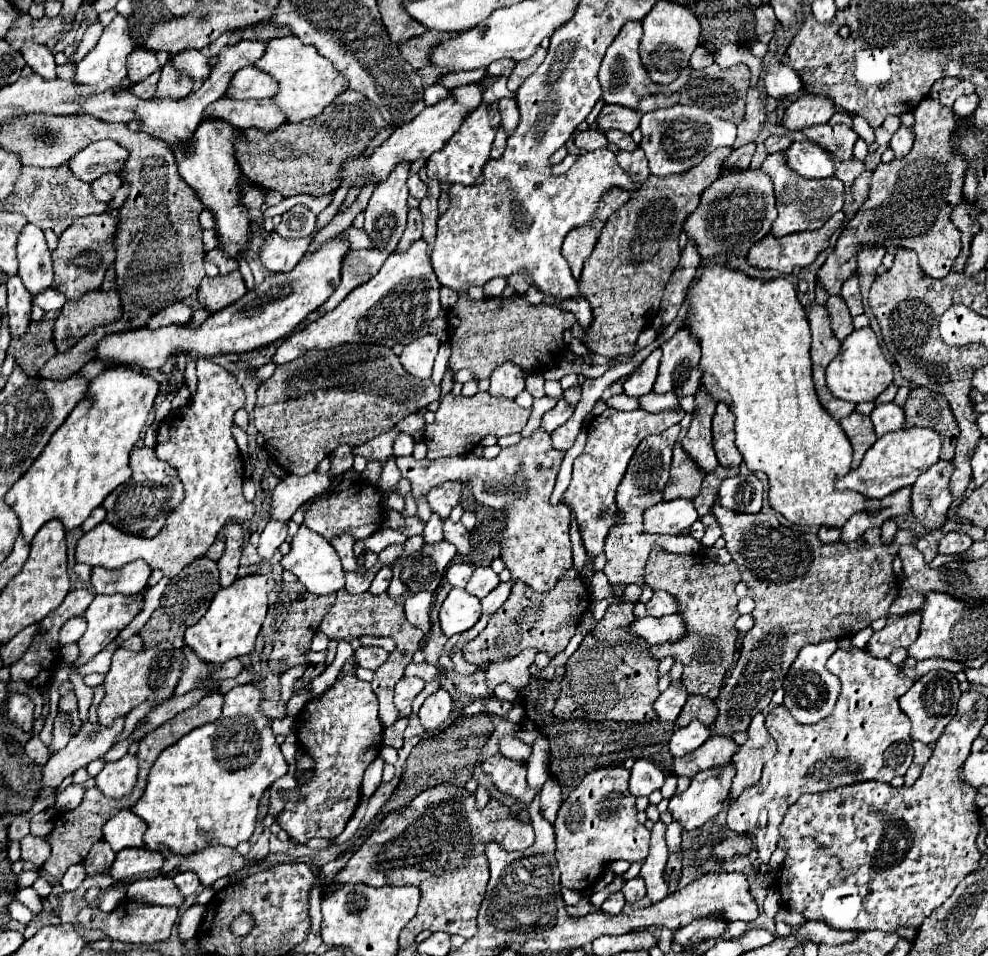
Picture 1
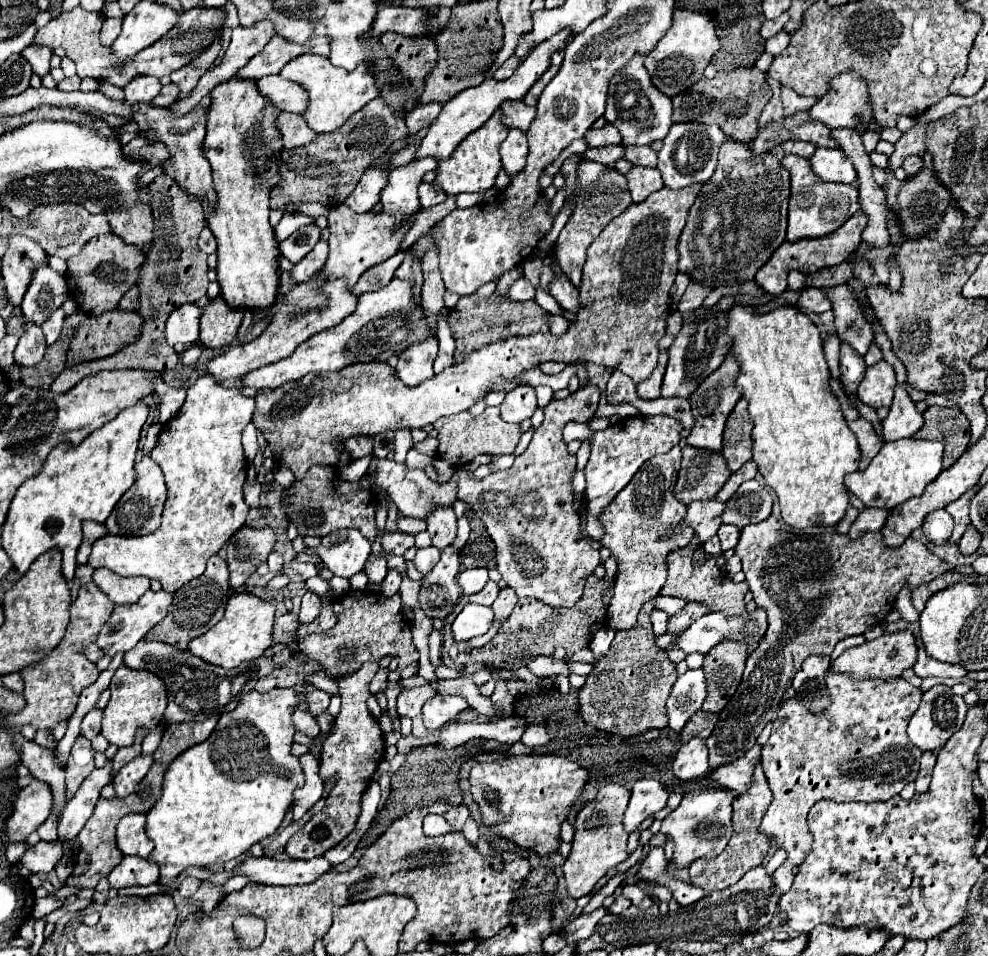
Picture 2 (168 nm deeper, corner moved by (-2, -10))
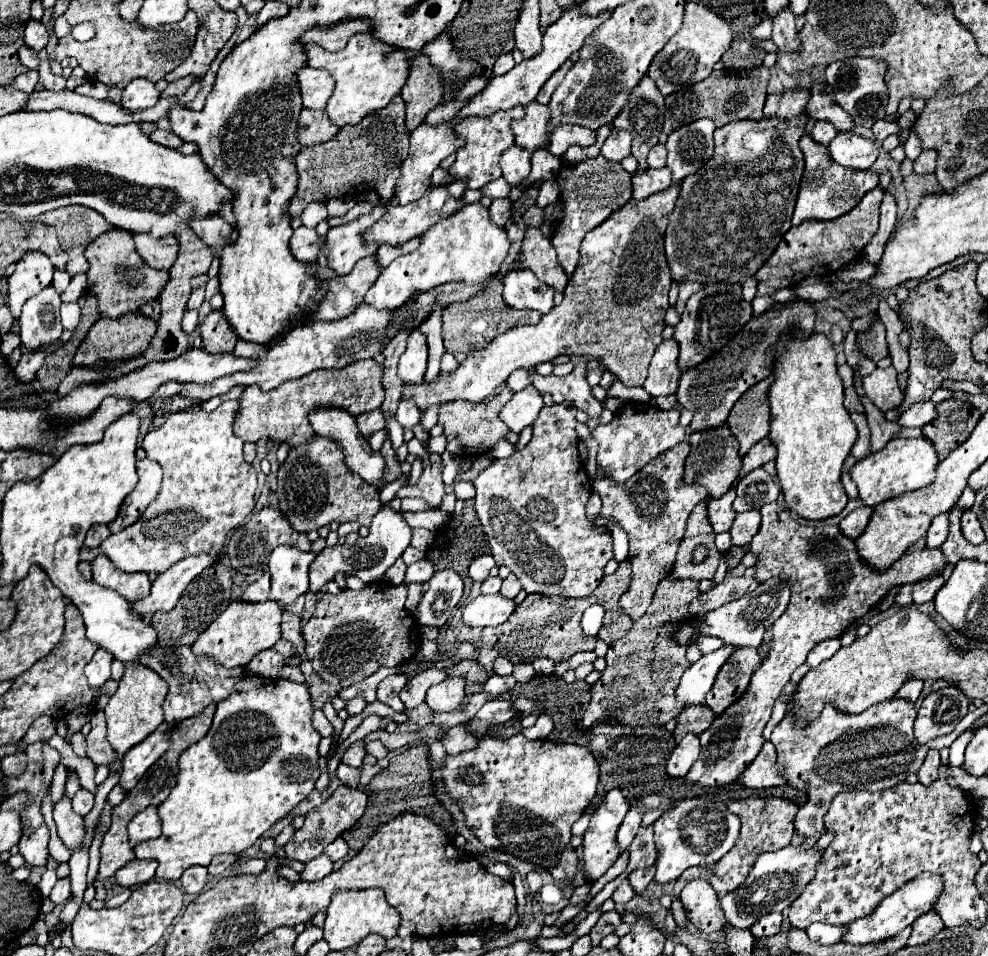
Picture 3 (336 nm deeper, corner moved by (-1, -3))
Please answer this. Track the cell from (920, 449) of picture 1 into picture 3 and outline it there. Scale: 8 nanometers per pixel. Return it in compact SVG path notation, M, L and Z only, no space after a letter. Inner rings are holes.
M894 438L886 448L876 454L858 460L852 468L852 480L858 486L858 494L866 506L874 508L880 502L896 498L910 490L920 490L934 482L934 470L938 464L938 456L928 438Z

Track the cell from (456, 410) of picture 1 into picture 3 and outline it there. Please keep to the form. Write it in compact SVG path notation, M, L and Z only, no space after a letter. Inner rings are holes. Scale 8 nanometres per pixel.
M502 388L496 396L484 400L484 402L454 400L454 402L444 404L440 410L438 422L444 426L444 436L448 438L446 450L458 458L474 458L474 456L488 454L492 450L492 446L498 440L504 440L504 434L508 432L506 424L498 418L498 412L512 396L514 396L514 392L510 388Z

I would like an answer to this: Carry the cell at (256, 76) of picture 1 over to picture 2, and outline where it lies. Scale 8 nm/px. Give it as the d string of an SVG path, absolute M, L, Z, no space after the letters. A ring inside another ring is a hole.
M267 75L263 79L257 79L257 89L259 93L281 111L291 111L291 113L301 113L303 107L307 107L307 93L297 85L287 79L281 79L279 75Z

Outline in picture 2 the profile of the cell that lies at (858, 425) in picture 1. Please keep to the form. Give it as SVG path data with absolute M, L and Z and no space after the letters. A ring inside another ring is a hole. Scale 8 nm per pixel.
M859 417L857 421L851 421L851 423L849 423L849 429L855 433L857 443L859 443L859 449L861 449L859 471L865 471L867 465L871 463L871 459L873 459L873 457L879 453L879 449L883 447L883 441L881 441L881 437L877 435L875 427L873 427L867 419L863 419L863 417Z

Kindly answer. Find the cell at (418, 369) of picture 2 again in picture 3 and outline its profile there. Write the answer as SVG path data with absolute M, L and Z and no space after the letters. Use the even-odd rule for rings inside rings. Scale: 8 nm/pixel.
M414 330L408 336L406 352L400 356L398 376L406 384L422 384L424 382L424 372L426 372L426 356L428 356L426 336L422 332Z

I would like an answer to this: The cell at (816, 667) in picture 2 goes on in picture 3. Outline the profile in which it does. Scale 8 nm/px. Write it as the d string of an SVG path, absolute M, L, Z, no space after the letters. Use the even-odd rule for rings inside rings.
M828 638L828 640L822 640L820 644L816 644L814 648L812 648L812 652L808 654L808 666L818 666L820 662L824 662L824 660L828 660L828 658L832 658L836 652L838 652L838 648L840 648L842 644L840 644L840 640L838 638Z

